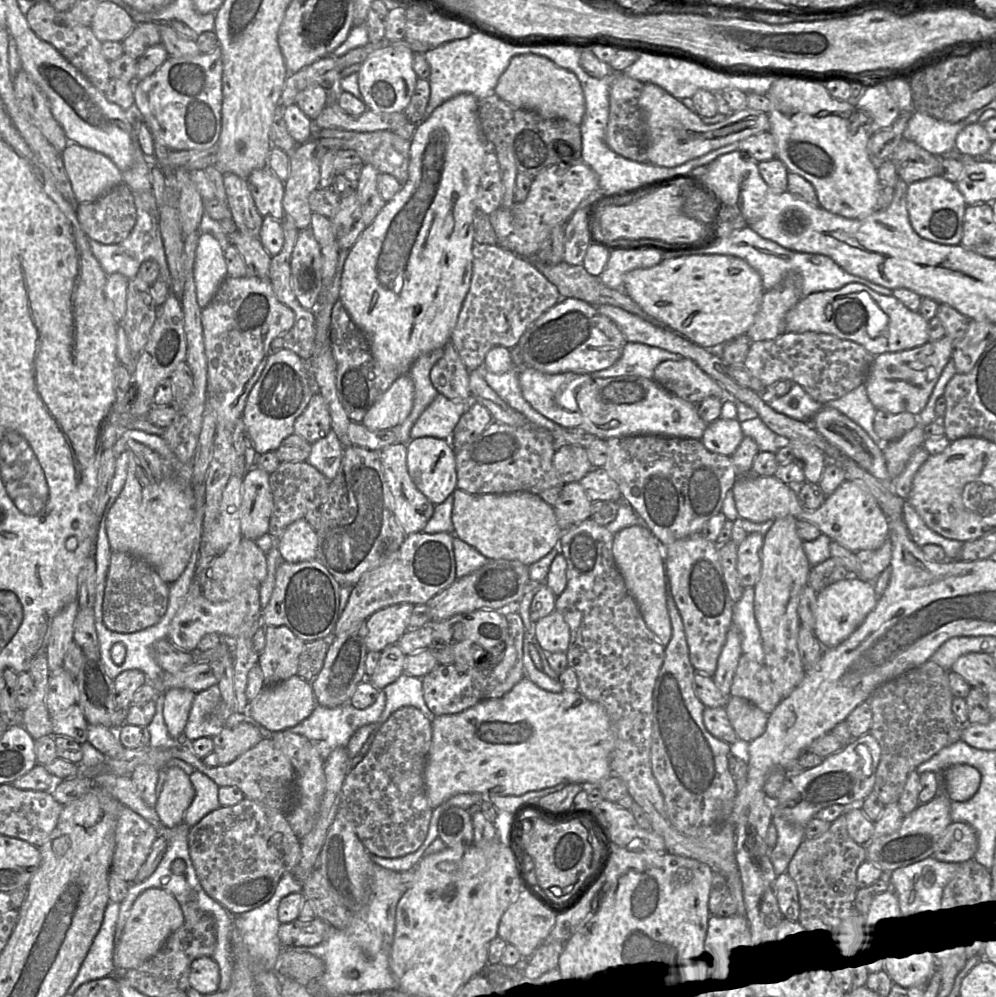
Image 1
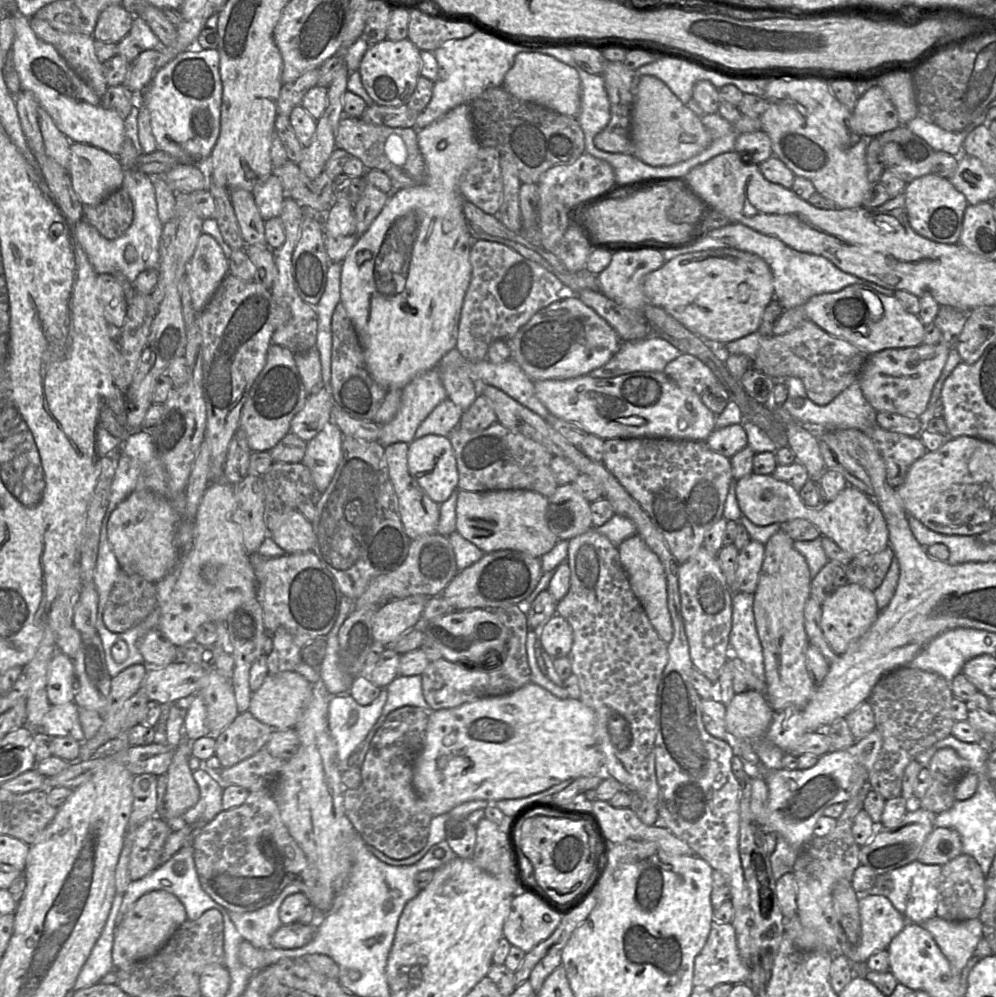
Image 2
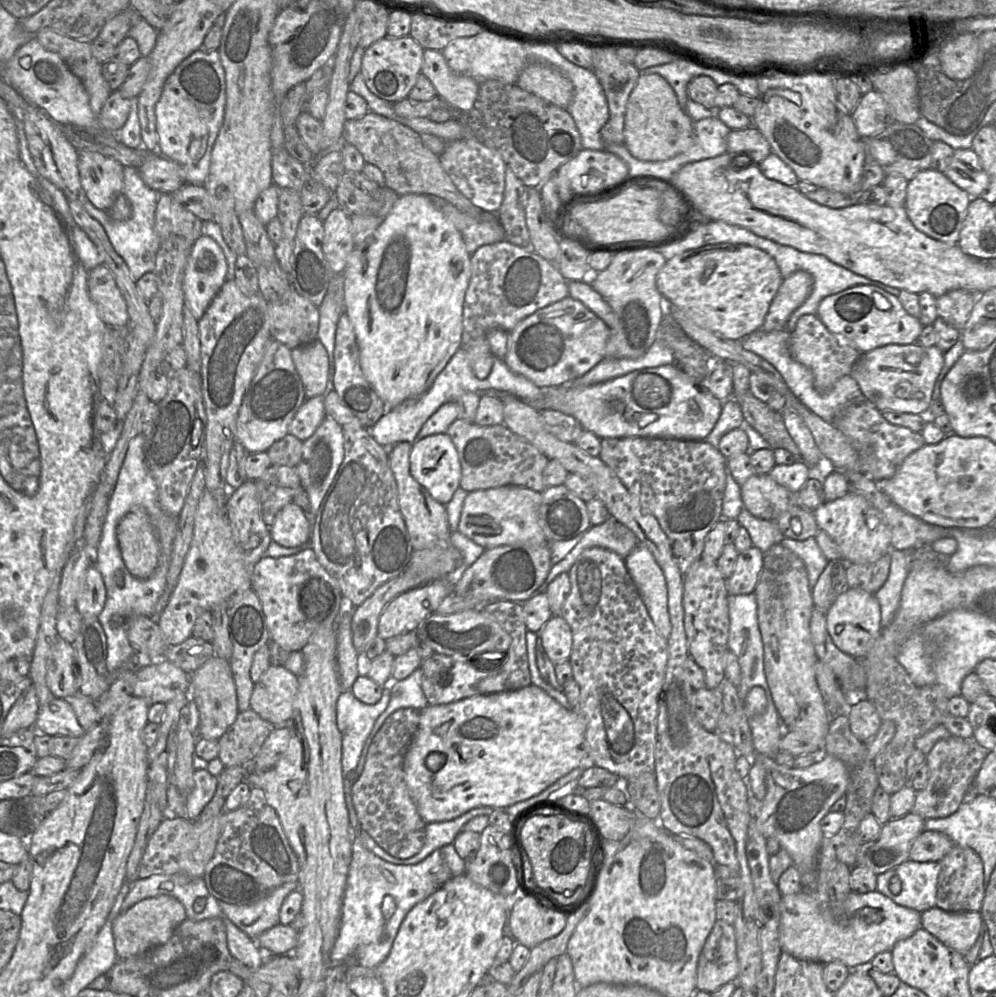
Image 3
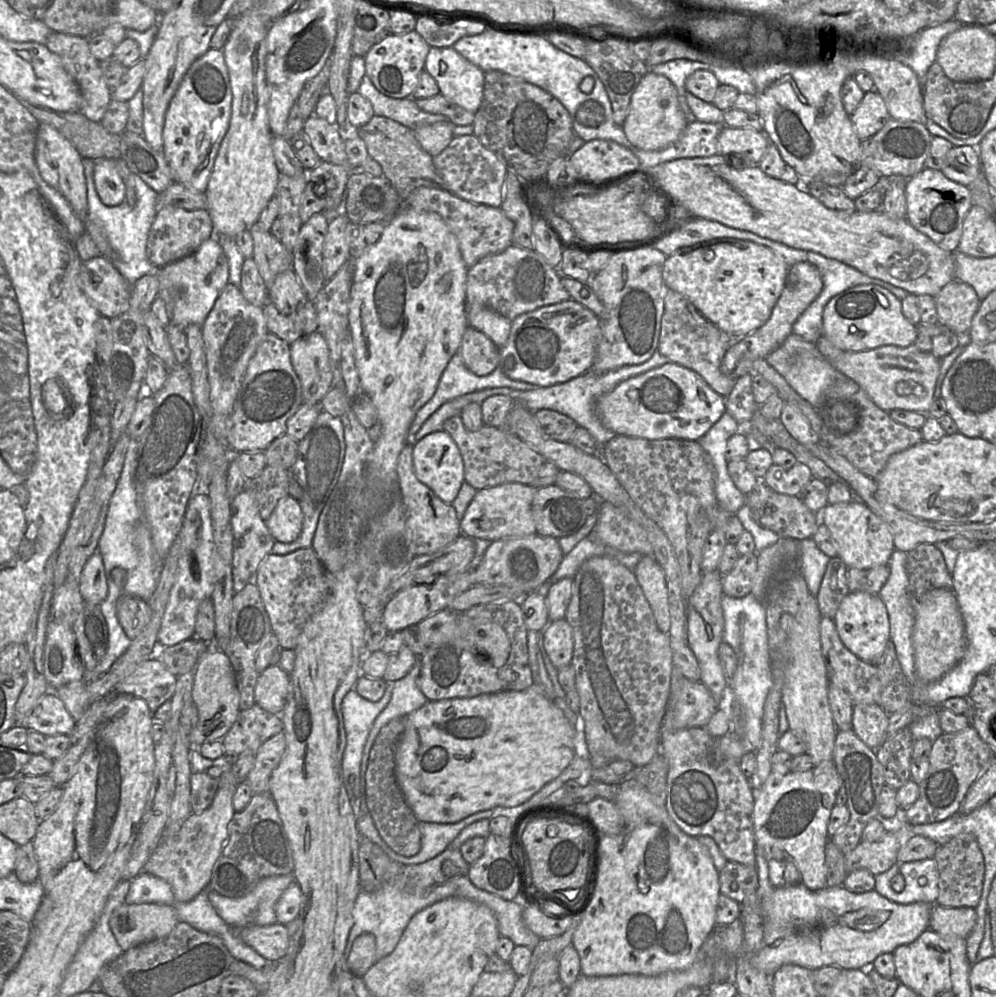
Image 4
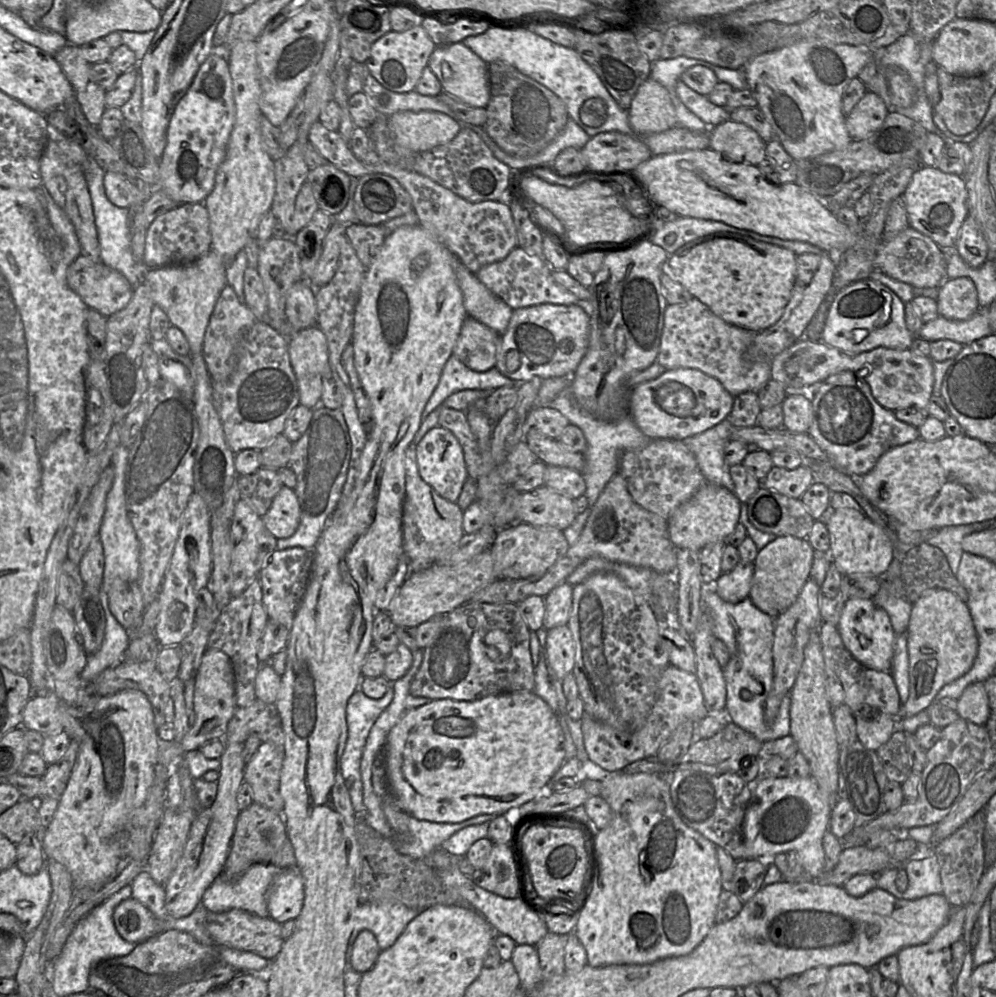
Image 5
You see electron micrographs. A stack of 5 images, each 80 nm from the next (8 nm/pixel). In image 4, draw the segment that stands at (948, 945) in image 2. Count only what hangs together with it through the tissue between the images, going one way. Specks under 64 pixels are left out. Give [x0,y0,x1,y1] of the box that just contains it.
[929,905,977,939]

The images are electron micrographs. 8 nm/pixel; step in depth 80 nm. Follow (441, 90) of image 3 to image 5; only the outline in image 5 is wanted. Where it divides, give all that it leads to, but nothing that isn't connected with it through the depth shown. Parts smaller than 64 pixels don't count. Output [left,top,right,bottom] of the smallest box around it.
[428,42,490,108]

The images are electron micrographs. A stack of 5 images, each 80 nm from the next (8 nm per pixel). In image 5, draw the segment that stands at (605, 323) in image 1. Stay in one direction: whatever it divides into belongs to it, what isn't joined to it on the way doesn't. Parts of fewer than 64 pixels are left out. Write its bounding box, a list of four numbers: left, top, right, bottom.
[495,304,590,384]

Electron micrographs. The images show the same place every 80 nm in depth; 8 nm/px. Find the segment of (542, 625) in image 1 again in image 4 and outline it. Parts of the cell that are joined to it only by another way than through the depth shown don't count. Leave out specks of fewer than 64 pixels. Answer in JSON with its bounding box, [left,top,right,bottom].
[544,619,574,669]

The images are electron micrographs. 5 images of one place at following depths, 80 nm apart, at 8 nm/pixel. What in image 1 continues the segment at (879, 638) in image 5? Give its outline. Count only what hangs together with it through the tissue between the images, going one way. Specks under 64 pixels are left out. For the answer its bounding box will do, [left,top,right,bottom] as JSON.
[815,576,878,649]

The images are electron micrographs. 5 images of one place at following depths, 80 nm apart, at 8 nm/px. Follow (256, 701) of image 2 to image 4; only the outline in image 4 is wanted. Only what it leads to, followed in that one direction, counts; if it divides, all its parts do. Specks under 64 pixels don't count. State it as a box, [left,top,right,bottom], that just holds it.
[254,665,290,715]

